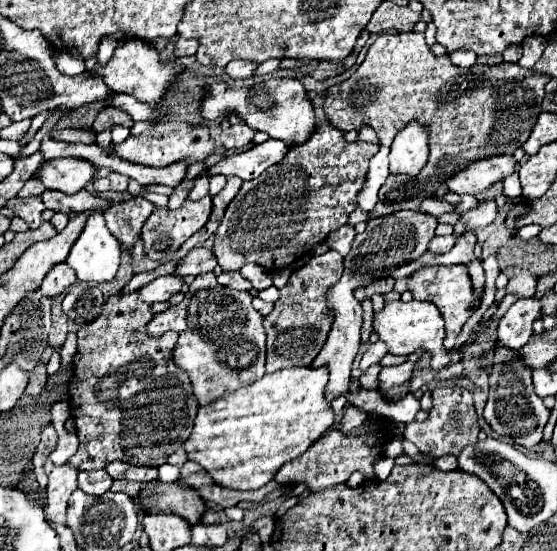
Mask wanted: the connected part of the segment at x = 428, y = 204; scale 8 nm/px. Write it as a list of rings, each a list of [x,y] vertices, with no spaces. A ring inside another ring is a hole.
[[[436,198],[426,199],[421,204],[418,211],[431,214],[435,217],[438,217],[444,213],[455,212],[453,205],[445,201],[439,201]]]

